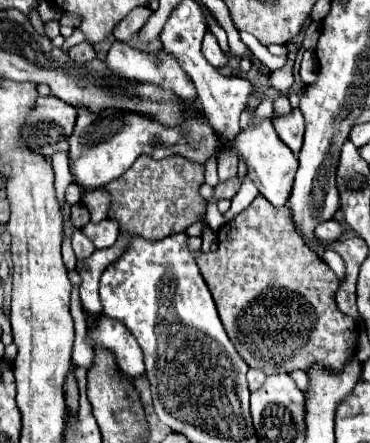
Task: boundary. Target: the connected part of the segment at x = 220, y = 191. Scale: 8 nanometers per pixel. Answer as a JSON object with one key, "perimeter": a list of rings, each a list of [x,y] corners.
{"perimeter":[[[236,178],[236,180],[228,180],[228,184],[218,184],[216,188],[214,188],[214,200],[218,202],[220,198],[232,198],[236,192],[238,192],[238,188],[240,188],[240,180]]]}

